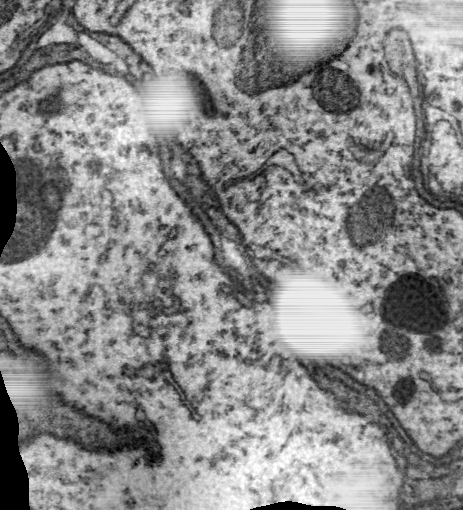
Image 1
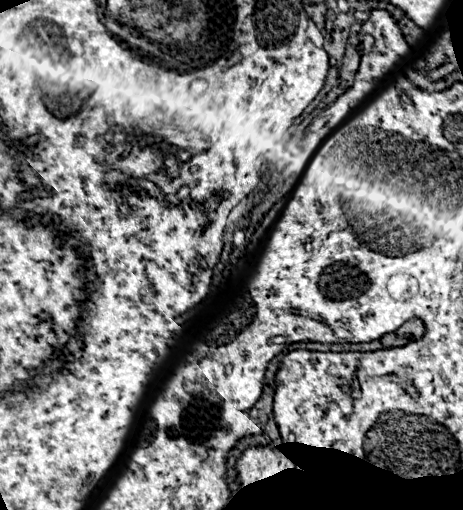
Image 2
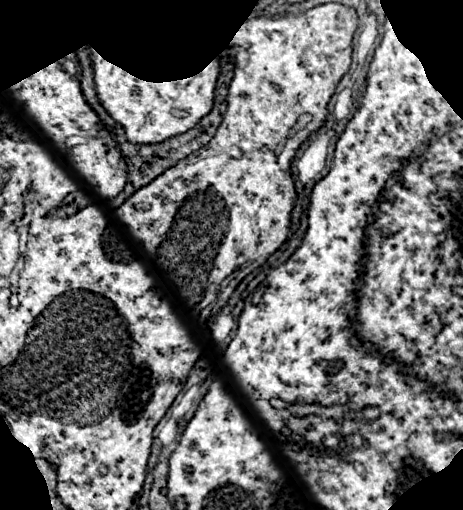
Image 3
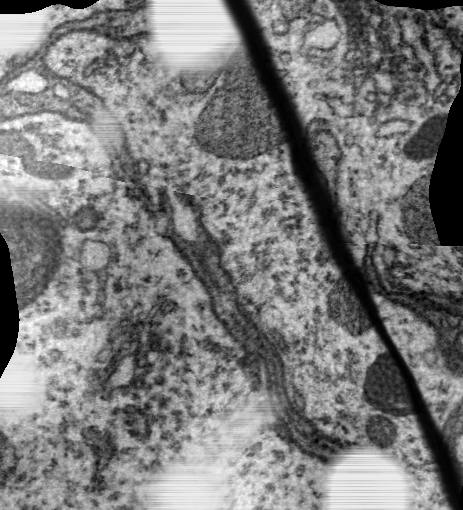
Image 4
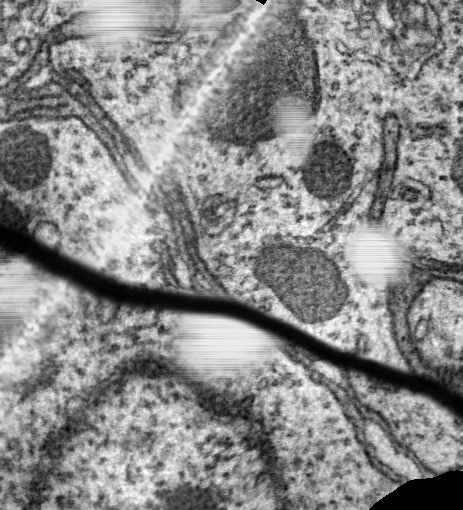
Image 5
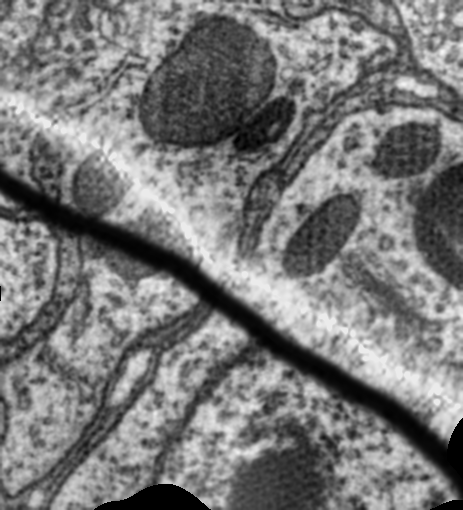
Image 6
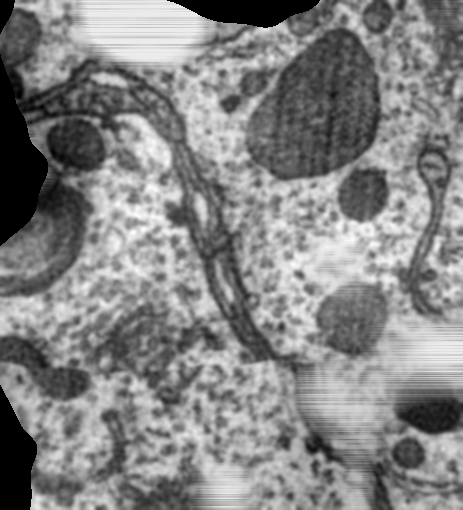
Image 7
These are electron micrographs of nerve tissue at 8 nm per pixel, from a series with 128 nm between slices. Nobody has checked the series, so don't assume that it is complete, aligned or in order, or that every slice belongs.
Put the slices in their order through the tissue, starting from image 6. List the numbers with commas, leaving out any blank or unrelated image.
6, 3, 5, 2, 7, 4, 1

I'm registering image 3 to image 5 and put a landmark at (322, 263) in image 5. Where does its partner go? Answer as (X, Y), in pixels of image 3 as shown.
(162, 236)

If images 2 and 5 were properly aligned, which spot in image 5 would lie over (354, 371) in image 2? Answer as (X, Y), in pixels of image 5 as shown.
(408, 179)

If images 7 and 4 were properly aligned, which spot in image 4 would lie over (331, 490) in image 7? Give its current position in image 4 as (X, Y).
(311, 482)

